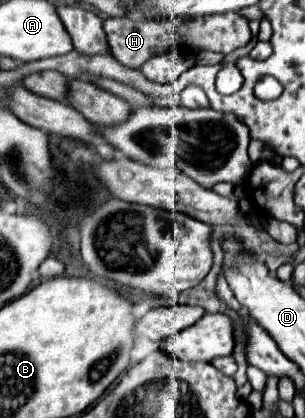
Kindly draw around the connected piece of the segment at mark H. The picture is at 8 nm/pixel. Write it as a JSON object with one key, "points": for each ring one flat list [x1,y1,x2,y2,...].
{"points":[[108,18,104,22,112,56,128,66,140,68,148,58,170,52,172,34,170,24,148,18]]}

